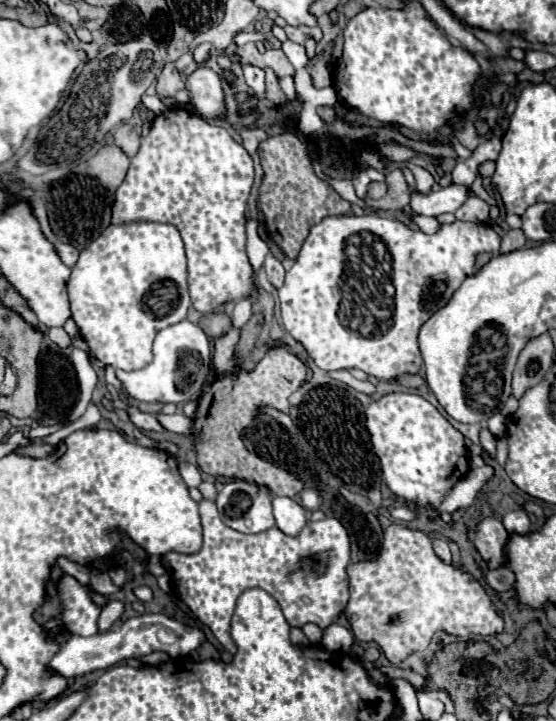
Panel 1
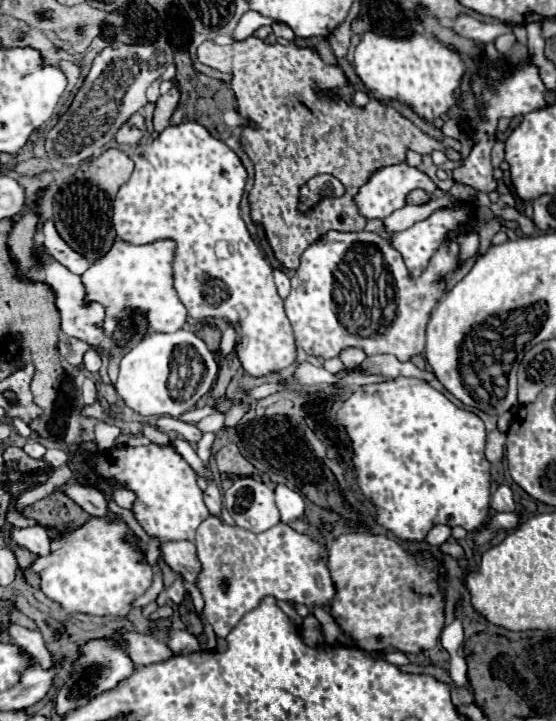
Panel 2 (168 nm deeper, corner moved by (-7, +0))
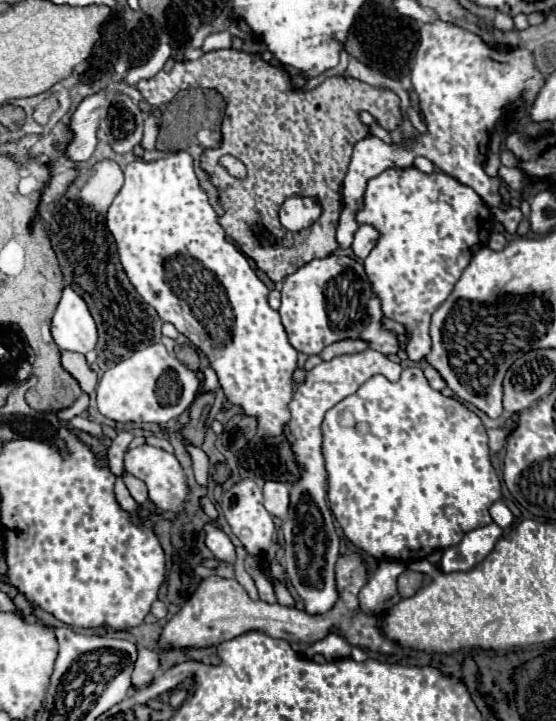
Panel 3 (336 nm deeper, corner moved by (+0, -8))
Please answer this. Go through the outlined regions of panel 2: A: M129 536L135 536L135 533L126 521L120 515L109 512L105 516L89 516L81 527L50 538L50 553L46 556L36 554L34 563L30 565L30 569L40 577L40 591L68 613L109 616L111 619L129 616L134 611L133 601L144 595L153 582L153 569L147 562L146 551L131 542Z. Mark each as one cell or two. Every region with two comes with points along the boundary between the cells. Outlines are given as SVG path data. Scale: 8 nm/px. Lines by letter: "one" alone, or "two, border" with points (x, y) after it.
A: one

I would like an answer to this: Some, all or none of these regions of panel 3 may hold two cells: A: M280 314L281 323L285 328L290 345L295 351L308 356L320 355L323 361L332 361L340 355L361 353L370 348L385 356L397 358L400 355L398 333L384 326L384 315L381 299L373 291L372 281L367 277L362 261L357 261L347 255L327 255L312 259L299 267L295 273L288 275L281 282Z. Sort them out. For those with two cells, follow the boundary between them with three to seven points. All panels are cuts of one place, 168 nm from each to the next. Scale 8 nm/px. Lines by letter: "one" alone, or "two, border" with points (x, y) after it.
A: two, border (368, 347), (361, 339), (337, 340), (329, 344), (320, 354)

